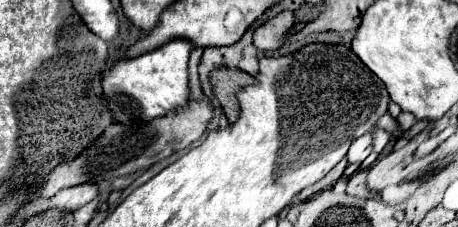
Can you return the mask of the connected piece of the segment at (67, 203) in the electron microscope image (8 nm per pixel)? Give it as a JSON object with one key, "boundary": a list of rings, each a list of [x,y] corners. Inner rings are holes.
{"boundary":[[[80,185],[80,187],[72,187],[72,189],[64,189],[60,193],[56,193],[46,209],[68,209],[74,211],[82,205],[86,205],[88,201],[92,201],[98,195],[96,185]]]}

